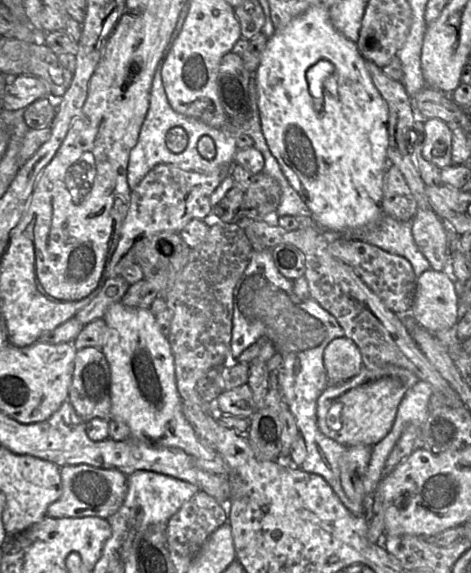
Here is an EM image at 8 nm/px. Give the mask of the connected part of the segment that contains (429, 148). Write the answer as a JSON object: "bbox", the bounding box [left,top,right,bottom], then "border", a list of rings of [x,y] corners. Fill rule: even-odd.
{"bbox":[422,118,452,170],"border":[[[437,118],[423,122],[424,141],[422,157],[440,170],[451,164],[452,131],[448,124]]]}

